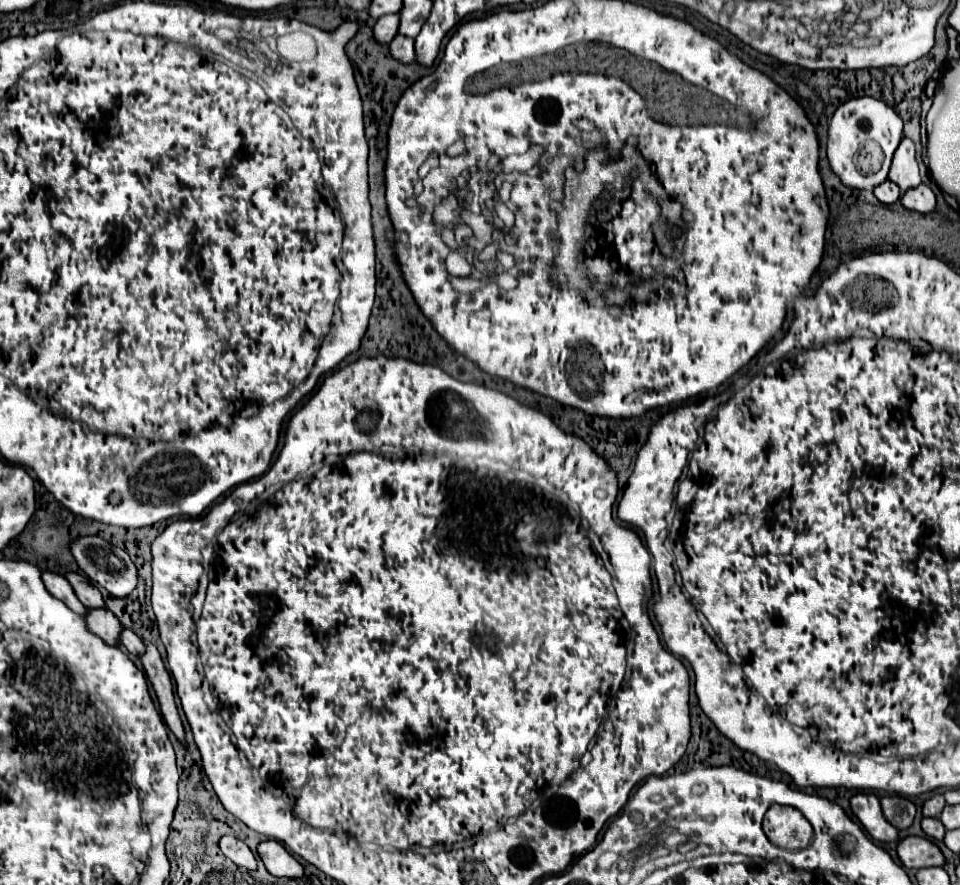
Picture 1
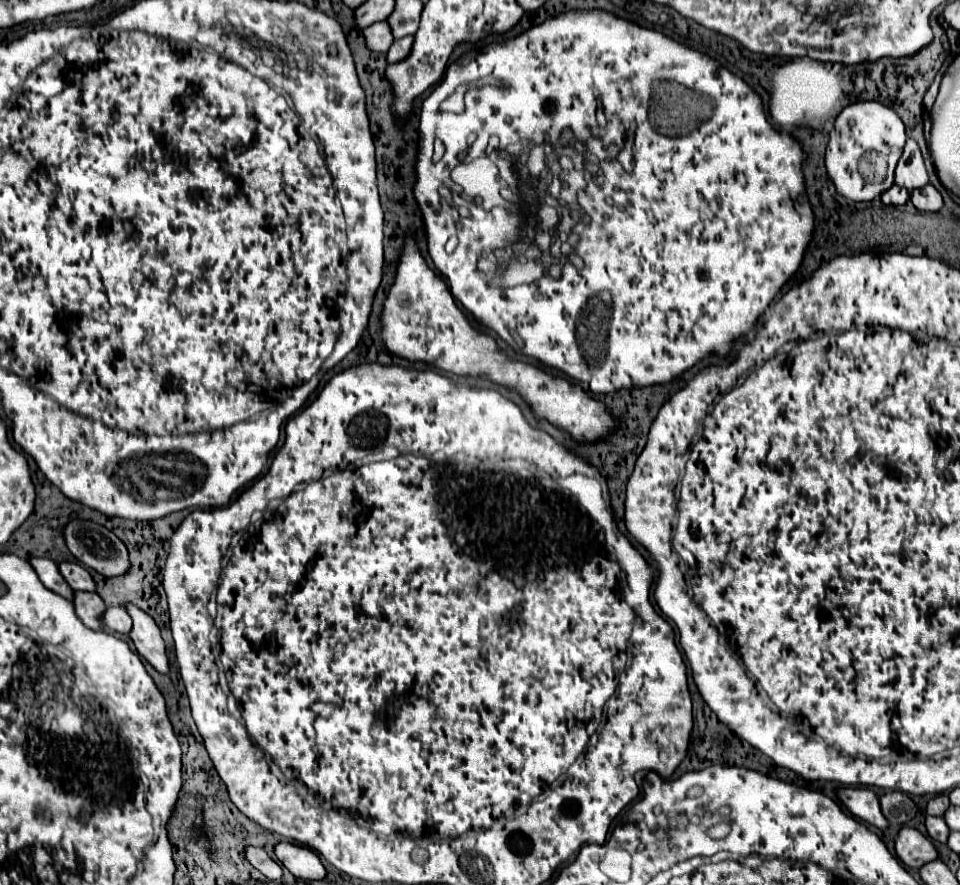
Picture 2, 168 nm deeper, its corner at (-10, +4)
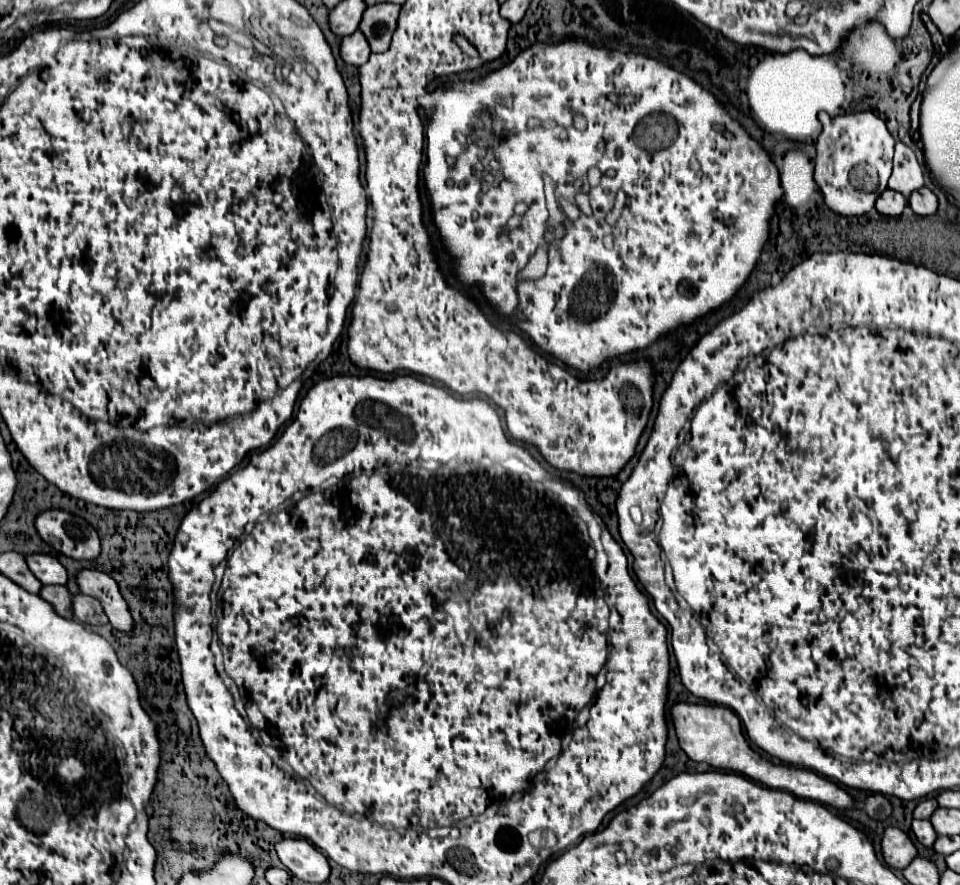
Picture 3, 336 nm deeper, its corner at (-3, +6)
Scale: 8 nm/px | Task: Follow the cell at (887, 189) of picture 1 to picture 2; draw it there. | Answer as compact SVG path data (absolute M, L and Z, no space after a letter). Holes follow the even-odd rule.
M891 186L883 196L881 196L883 204L891 204L891 206L903 206L909 200L909 192L905 188L899 186Z

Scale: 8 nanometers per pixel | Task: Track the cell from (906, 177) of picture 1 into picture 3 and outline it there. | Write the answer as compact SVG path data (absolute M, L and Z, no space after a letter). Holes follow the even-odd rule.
M896 142L896 152L894 152L894 170L888 180L888 188L910 196L912 190L918 190L924 186L922 178L922 168L916 160L916 154L902 142Z

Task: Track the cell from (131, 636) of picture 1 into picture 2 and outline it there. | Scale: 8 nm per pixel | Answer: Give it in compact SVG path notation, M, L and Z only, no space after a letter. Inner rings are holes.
M107 606L103 612L103 626L113 632L127 634L131 630L131 618L123 612L123 606Z

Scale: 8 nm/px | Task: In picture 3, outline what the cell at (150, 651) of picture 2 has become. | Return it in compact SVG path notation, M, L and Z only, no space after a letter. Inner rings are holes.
M84 570L78 576L78 584L80 584L80 590L84 594L96 598L104 606L104 610L106 610L106 614L110 618L110 624L116 630L132 636L132 632L134 632L134 618L130 614L128 602L122 598L120 588L114 582L114 578L110 578L104 572Z

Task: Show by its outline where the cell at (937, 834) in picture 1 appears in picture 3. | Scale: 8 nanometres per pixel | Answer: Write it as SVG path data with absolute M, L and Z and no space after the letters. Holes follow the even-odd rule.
M914 820L914 822L912 822L912 830L914 830L918 842L924 844L924 846L928 846L928 848L930 848L930 846L936 842L936 838L938 838L938 834L936 834L934 826L930 824L930 820Z

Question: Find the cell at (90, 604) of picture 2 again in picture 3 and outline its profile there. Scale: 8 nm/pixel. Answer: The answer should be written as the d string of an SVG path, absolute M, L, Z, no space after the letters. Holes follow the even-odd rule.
M44 586L40 590L40 596L54 606L54 610L62 618L72 618L72 594L68 592L66 586Z

